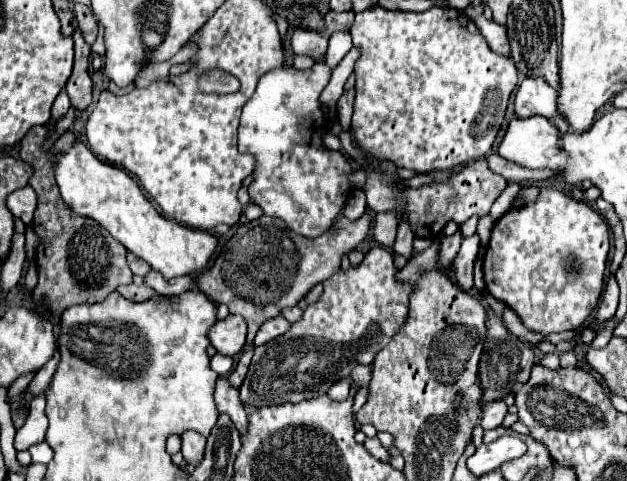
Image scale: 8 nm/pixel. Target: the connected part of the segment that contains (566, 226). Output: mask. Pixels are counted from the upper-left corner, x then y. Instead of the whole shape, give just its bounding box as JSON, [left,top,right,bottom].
[484,186,610,334]

